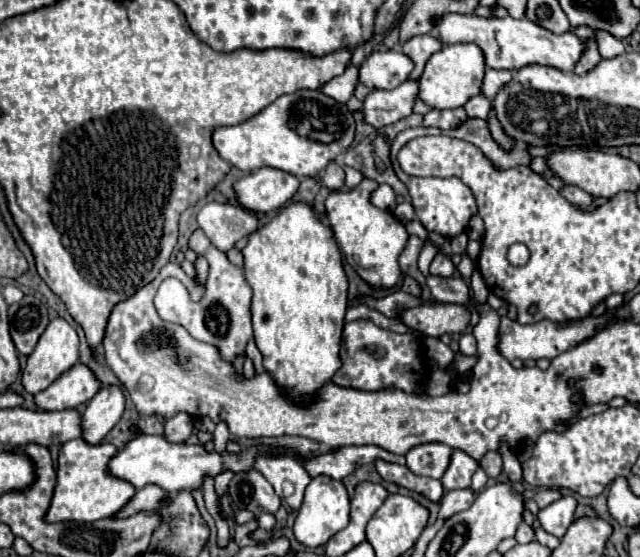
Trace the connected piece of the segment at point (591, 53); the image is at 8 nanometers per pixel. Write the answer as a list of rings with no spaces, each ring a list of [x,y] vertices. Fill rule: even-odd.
[[[585,39],[585,49],[583,49],[583,53],[581,53],[573,71],[583,75],[583,73],[587,73],[587,69],[595,67],[599,63],[599,59],[601,59],[601,55],[599,55],[599,49],[597,49],[597,41],[595,39]]]

